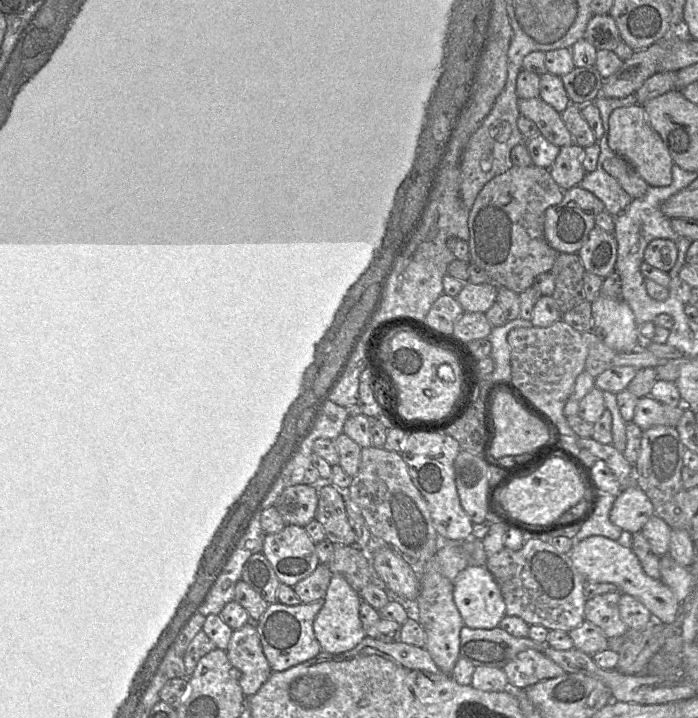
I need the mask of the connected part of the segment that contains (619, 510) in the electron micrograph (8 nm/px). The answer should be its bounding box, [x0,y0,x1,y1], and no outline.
[610,486,654,533]

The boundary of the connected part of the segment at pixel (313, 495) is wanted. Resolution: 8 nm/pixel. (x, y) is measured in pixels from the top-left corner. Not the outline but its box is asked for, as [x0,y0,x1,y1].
[273,485,318,527]

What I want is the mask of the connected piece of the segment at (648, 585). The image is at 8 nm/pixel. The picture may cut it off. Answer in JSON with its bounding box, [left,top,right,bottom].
[568,536,681,624]

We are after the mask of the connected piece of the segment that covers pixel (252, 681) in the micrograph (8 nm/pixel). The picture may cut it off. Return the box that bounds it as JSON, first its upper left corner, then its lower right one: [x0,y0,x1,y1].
[225,621,273,697]

